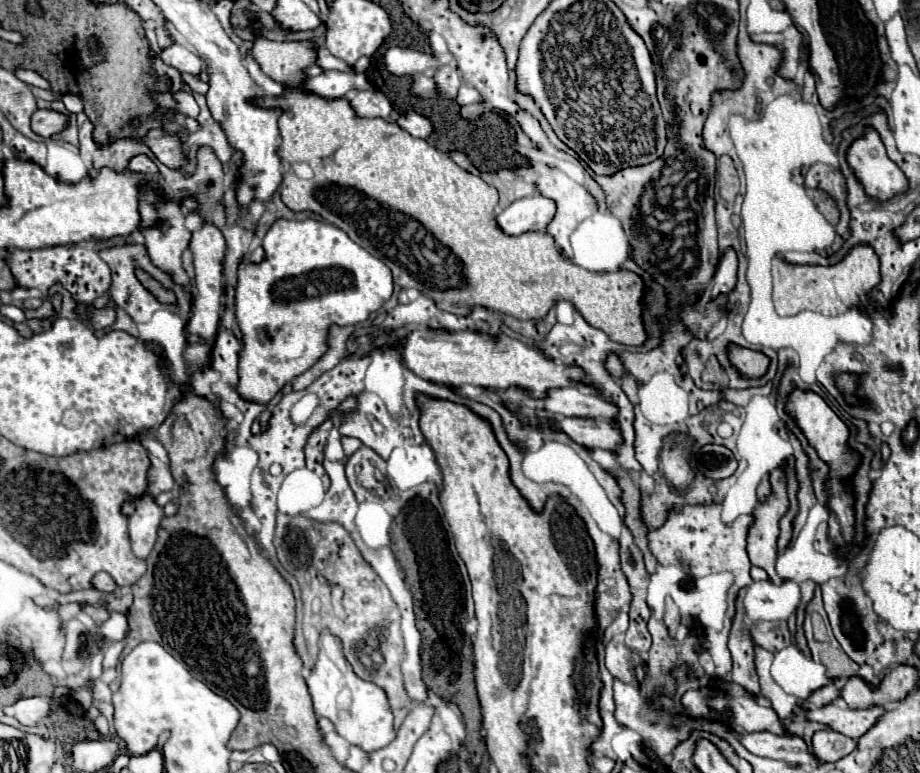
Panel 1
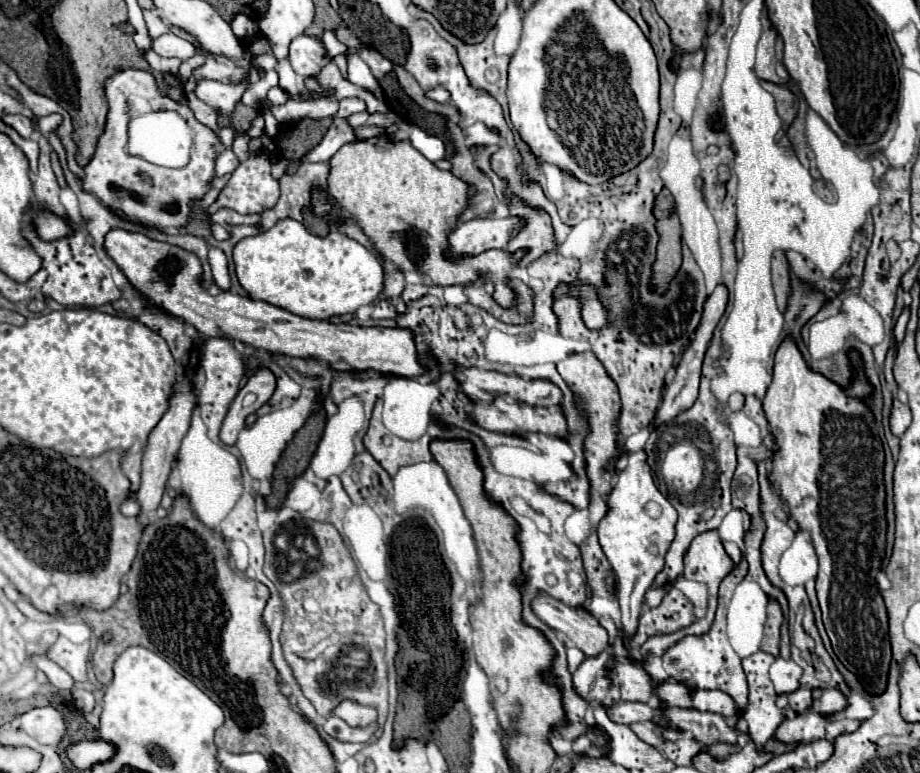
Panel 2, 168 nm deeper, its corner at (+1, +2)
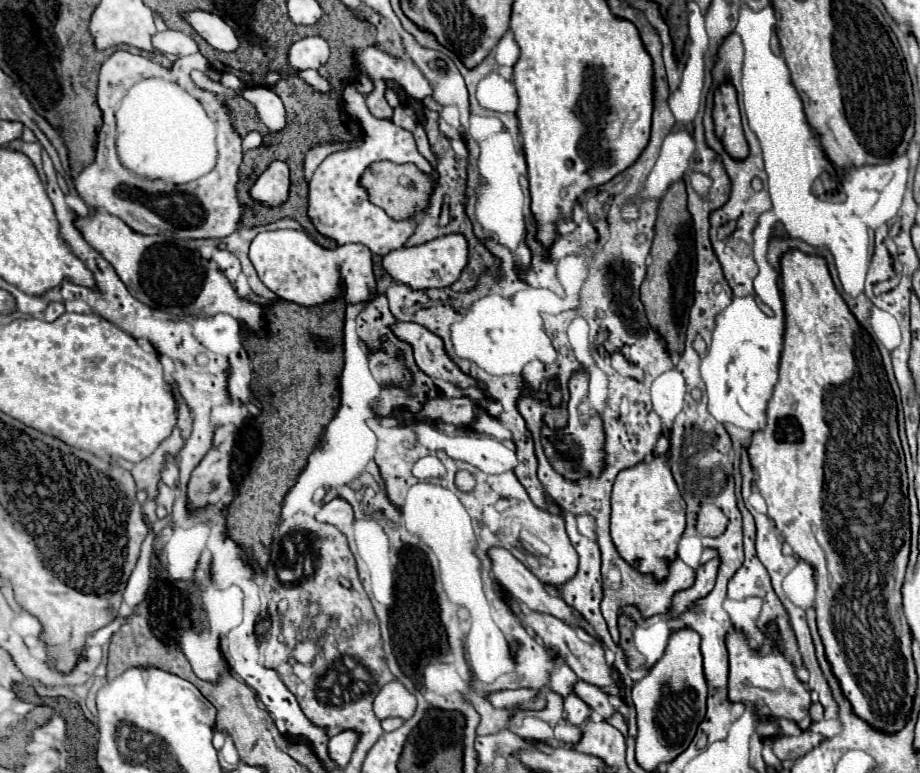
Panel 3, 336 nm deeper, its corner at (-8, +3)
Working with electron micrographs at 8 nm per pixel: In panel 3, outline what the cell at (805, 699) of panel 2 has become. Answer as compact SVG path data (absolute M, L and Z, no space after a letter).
M730 631L726 635L726 647L728 647L728 655L730 655L730 699L732 701L752 703L760 717L762 717L760 699L768 705L770 719L786 717L790 721L802 723L802 719L808 717L808 709L812 703L810 691L806 689L806 685L802 681L798 681L790 659L786 659L786 655L782 651L776 655L760 657L748 645L748 639L740 631Z

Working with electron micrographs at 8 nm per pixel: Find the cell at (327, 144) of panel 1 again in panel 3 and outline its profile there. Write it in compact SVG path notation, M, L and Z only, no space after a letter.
M376 161L360 177L360 187L368 193L368 199L382 207L392 219L412 219L430 207L430 197L438 187L438 173L424 173L412 163Z

